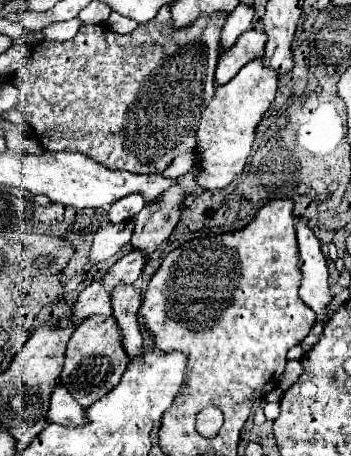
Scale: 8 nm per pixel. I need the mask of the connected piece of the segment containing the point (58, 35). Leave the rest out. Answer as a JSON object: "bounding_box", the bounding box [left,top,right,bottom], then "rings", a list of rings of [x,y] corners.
{"bounding_box":[42,17,82,41],"rings":[[[74,17],[74,19],[68,19],[68,21],[52,23],[52,25],[44,27],[42,33],[44,33],[44,39],[52,39],[52,41],[70,41],[70,39],[76,35],[76,31],[78,31],[80,25],[82,25],[82,21],[80,21],[78,17]]]}

